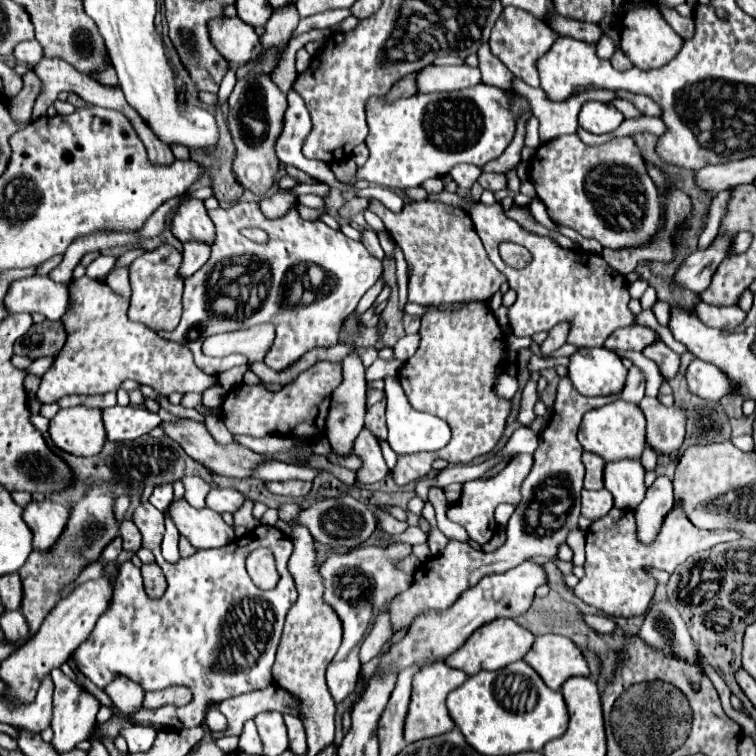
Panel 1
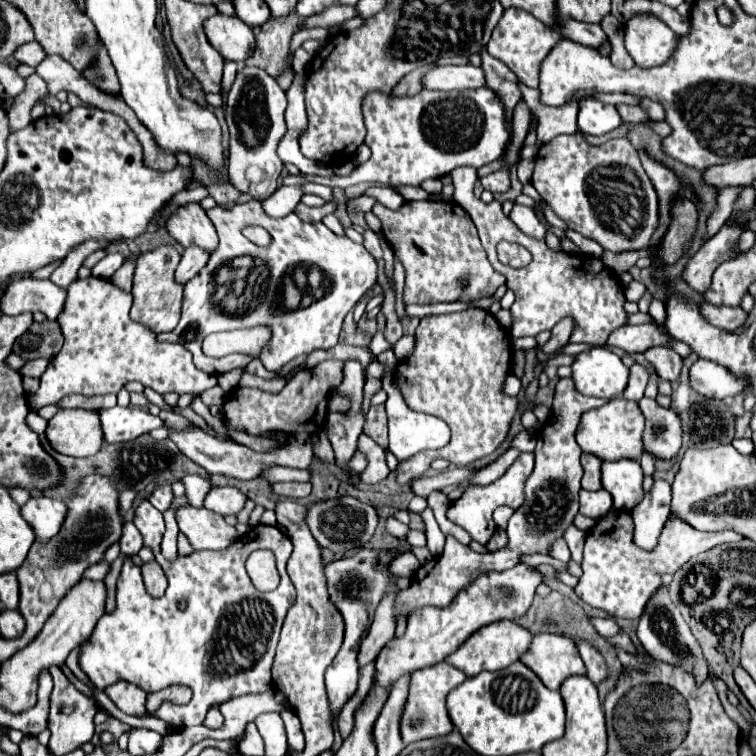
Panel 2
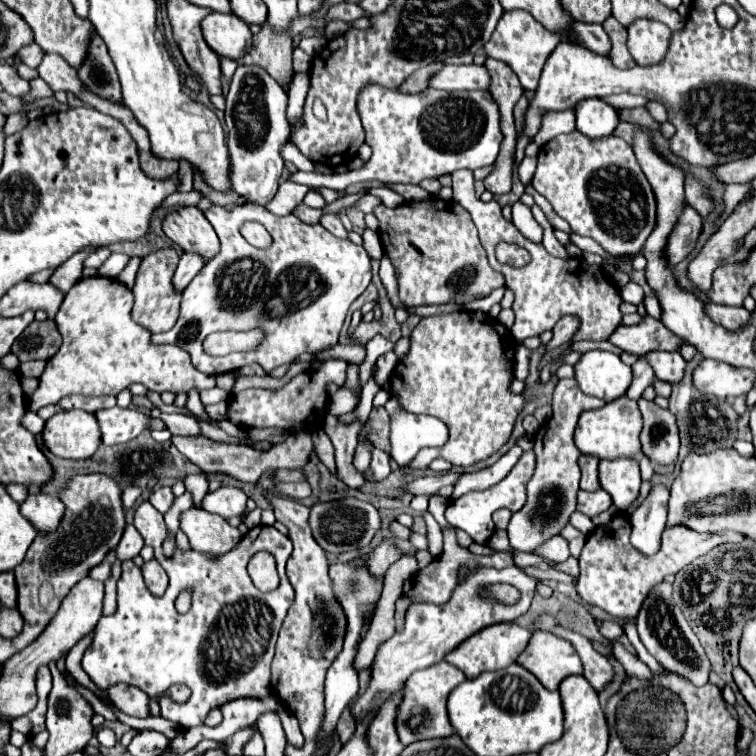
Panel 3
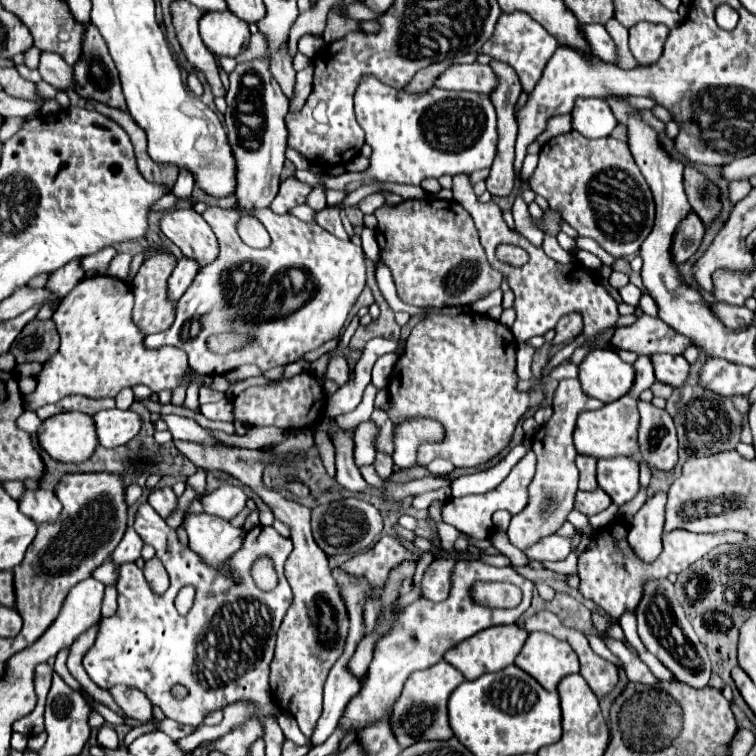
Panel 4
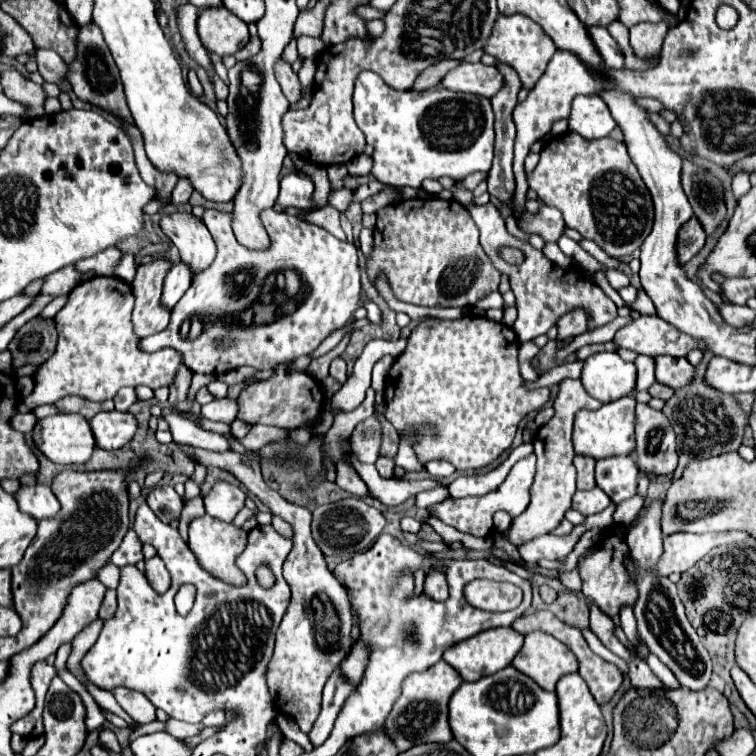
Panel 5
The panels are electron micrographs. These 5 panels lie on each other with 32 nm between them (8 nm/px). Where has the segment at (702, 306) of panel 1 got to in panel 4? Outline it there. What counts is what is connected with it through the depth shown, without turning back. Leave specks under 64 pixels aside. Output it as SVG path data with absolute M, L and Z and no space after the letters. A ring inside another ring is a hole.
M712 304L712 314L728 328L738 330L752 322L754 312L746 306L728 306L728 304Z

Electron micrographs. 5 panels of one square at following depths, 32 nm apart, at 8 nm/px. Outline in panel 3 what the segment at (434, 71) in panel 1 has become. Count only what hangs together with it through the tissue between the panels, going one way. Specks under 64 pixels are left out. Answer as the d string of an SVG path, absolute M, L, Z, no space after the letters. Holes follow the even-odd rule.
M444 66L428 78L428 88L436 90L488 90L490 78L484 66Z

